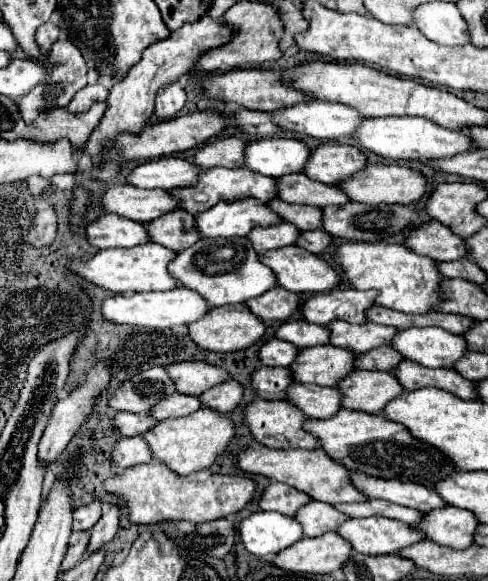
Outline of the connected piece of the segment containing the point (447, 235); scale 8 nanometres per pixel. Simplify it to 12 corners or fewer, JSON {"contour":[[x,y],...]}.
{"contour":[[438,221],[414,227],[404,245],[434,261],[466,257],[462,239]]}

